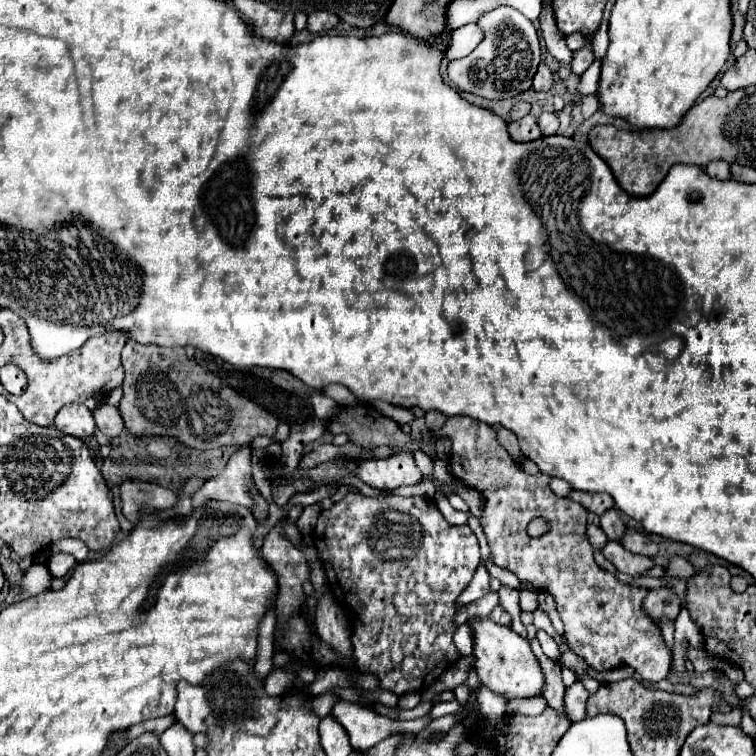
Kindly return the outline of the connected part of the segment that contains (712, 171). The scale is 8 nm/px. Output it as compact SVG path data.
M711 161L711 163L705 167L705 171L707 171L709 177L729 179L729 163L727 163L727 161Z

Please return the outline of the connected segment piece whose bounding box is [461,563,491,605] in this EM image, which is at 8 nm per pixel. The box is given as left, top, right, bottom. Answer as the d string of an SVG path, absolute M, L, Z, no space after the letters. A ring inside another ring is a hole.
M483 563L479 565L479 569L477 569L477 573L475 573L475 577L473 577L473 581L467 585L467 589L461 593L461 599L465 599L465 605L469 605L469 603L473 603L475 599L479 599L479 597L483 597L483 595L487 595L491 589L489 589L489 573L487 573L487 569L483 567Z

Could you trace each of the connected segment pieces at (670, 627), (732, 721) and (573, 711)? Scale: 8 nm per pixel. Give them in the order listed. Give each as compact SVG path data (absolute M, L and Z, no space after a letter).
M662 618L660 622L661 632L664 641L667 641L667 645L673 649L674 647L674 621L670 621L667 618Z
M740 708L732 709L729 713L712 713L710 722L720 725L738 726L742 718L742 710Z
M575 681L571 687L565 689L565 699L563 699L563 709L569 715L571 721L581 721L585 711L587 711L587 689L583 683Z

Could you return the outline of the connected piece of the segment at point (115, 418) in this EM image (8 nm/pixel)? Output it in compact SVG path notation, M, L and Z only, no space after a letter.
M103 403L95 413L95 421L97 421L97 429L107 435L107 437L117 437L123 431L123 419L117 407L111 407L107 403Z

